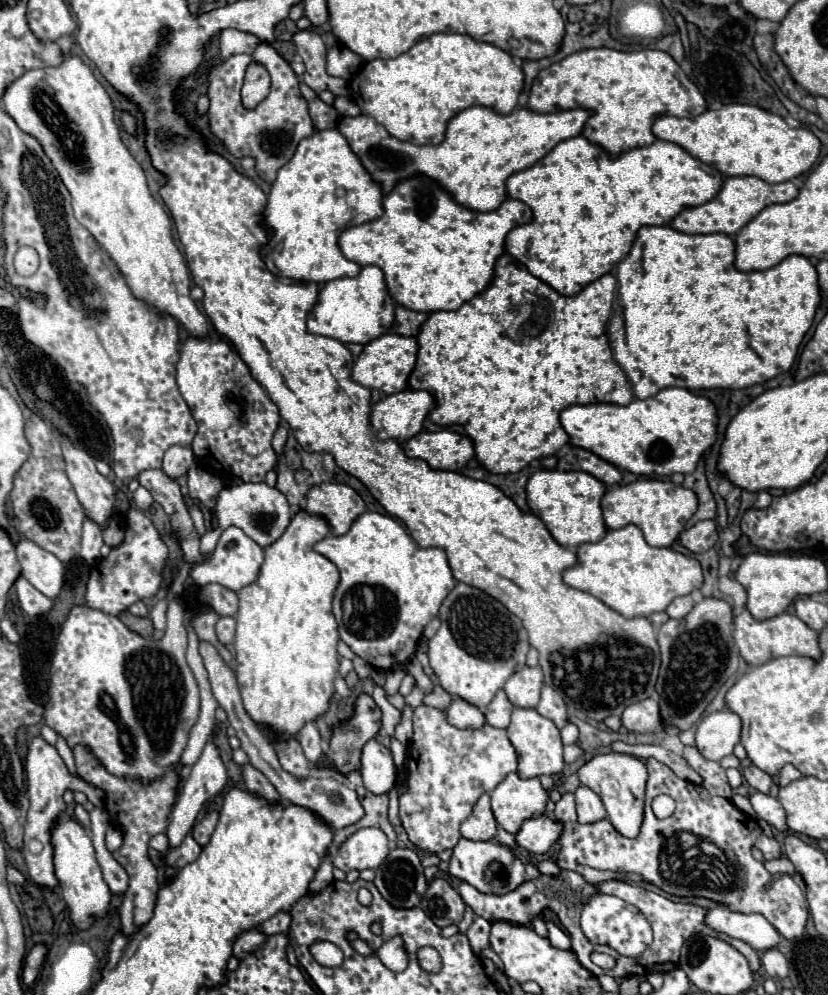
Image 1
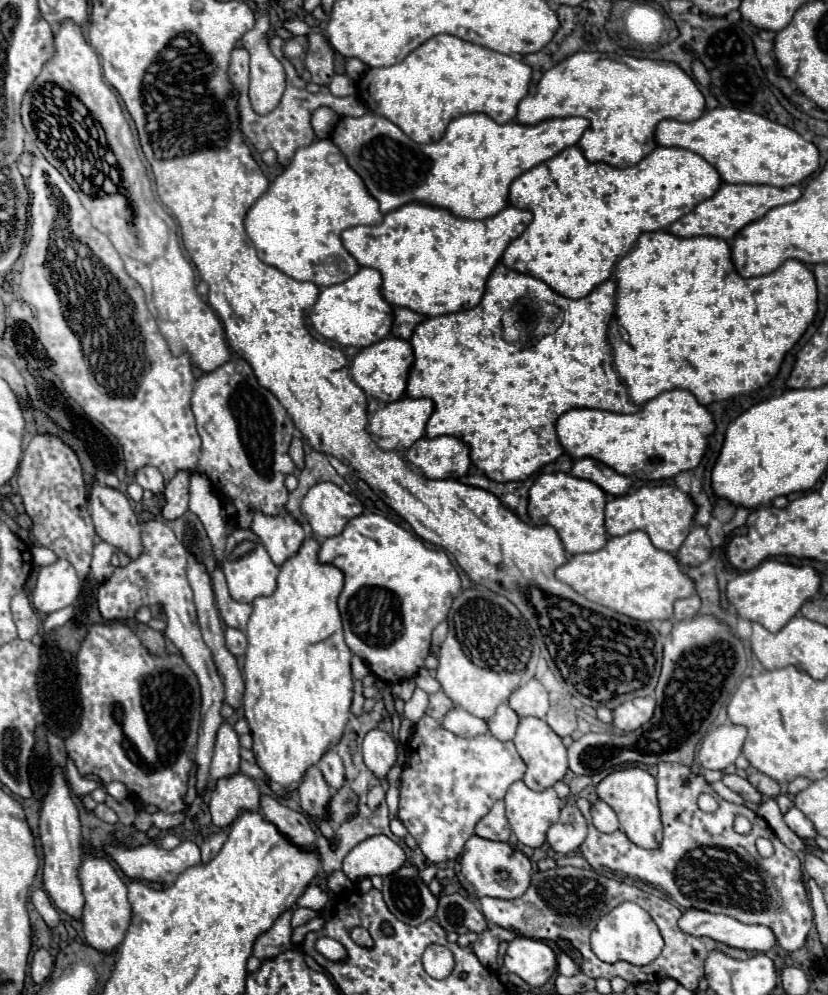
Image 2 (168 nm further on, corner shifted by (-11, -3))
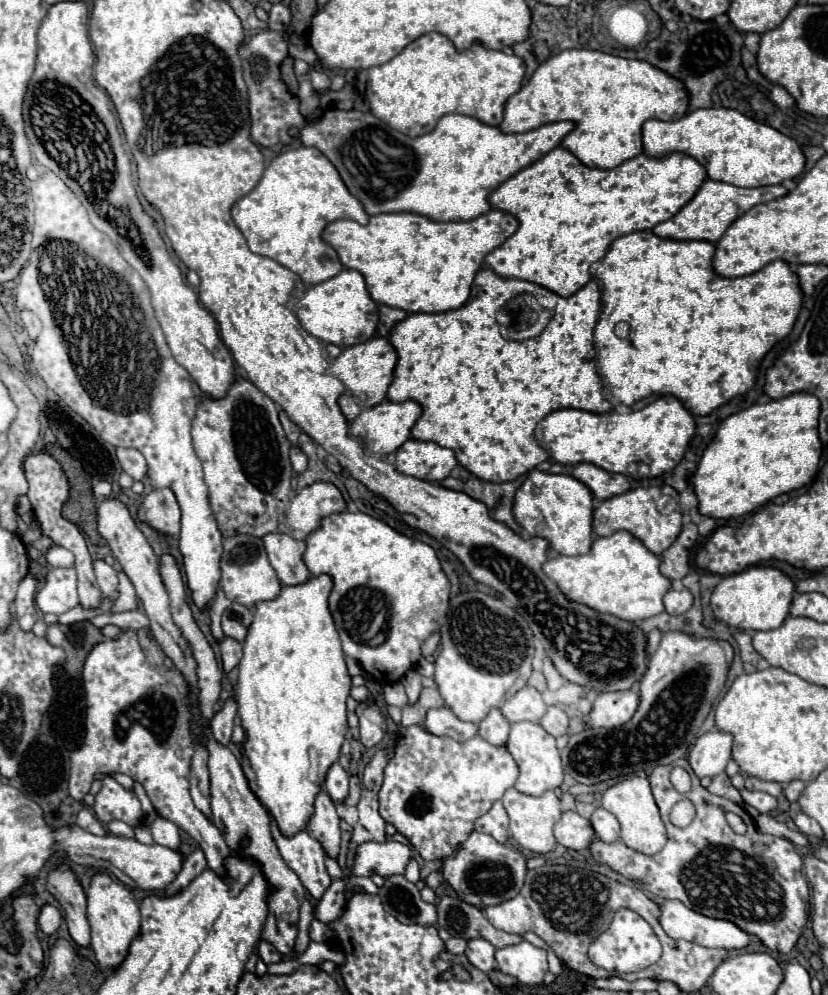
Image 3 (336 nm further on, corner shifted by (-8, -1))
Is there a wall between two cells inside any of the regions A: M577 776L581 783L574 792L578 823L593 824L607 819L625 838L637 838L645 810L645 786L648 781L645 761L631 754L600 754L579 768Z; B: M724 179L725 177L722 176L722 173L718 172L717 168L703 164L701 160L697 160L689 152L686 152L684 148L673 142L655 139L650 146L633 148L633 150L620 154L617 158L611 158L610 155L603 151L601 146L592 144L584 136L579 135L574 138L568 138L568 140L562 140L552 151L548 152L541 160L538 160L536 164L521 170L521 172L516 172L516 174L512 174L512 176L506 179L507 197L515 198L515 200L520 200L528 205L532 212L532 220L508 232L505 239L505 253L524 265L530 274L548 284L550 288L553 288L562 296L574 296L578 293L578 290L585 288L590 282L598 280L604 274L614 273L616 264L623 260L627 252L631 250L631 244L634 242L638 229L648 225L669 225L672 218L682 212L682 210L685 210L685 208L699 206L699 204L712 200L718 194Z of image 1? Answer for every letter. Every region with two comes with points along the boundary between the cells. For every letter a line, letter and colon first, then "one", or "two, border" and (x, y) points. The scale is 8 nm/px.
A: two, border (581, 785), (586, 785), (599, 797), (607, 818)
B: one

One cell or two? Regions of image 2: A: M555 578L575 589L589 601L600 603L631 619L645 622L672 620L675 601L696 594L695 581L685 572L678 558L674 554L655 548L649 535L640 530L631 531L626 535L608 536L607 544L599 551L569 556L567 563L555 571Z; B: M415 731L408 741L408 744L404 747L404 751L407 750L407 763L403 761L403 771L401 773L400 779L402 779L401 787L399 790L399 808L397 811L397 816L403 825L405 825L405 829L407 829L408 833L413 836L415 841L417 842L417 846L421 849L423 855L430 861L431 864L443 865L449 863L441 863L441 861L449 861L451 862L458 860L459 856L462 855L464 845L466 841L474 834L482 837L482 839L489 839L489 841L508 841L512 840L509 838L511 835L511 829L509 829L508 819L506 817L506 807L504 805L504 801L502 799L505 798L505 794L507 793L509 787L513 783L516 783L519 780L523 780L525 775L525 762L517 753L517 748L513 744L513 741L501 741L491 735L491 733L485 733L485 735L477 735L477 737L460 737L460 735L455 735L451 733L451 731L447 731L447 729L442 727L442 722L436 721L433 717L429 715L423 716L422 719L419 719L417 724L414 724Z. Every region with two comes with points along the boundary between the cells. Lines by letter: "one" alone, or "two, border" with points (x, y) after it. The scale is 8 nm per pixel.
A: one
B: two, border (501, 800), (498, 799), (476, 823), (473, 830), (474, 833)

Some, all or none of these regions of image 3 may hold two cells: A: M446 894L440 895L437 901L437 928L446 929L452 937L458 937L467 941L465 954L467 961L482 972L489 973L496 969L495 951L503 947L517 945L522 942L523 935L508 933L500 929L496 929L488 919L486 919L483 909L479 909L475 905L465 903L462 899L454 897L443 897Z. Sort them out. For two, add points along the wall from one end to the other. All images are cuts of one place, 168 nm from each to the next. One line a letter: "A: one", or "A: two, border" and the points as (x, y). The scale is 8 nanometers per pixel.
A: two, border (467, 942), (473, 938), (480, 937), (487, 940), (496, 949)

